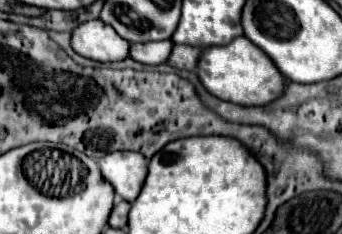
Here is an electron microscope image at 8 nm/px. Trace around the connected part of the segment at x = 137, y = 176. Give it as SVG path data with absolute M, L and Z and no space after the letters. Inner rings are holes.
M111 152L99 160L99 168L123 200L131 204L137 200L147 176L147 160L141 152Z

